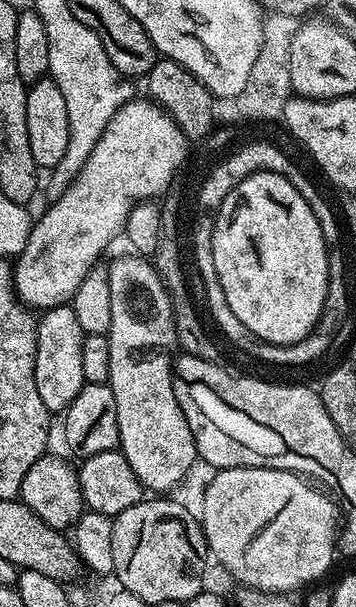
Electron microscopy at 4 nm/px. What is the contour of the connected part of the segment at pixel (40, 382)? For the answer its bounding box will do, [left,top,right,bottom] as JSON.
[34,305,85,413]

